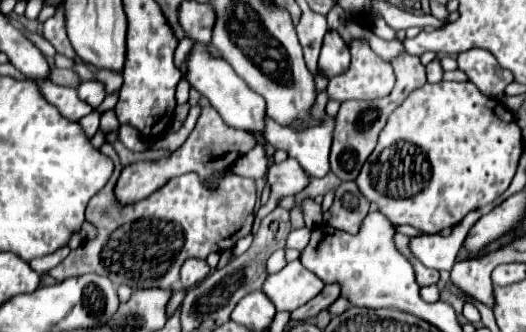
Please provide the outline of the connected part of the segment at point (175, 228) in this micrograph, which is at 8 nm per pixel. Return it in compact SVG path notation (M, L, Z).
M103 144L101 152L112 160L114 170L105 188L89 200L85 212L85 220L97 228L97 236L83 240L79 248L71 250L61 264L47 272L57 282L83 274L99 274L111 278L117 286L127 284L133 290L173 288L179 278L179 268L187 258L207 258L211 252L231 250L239 238L251 234L257 198L255 180L229 174L221 186L211 192L201 186L195 174L185 174L173 178L141 202L117 204L113 188L123 166L111 144Z

